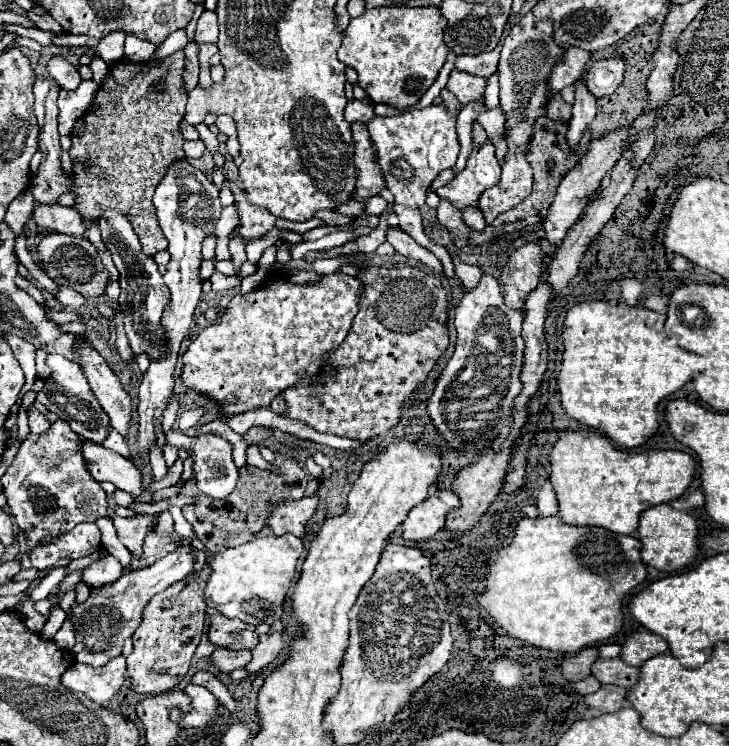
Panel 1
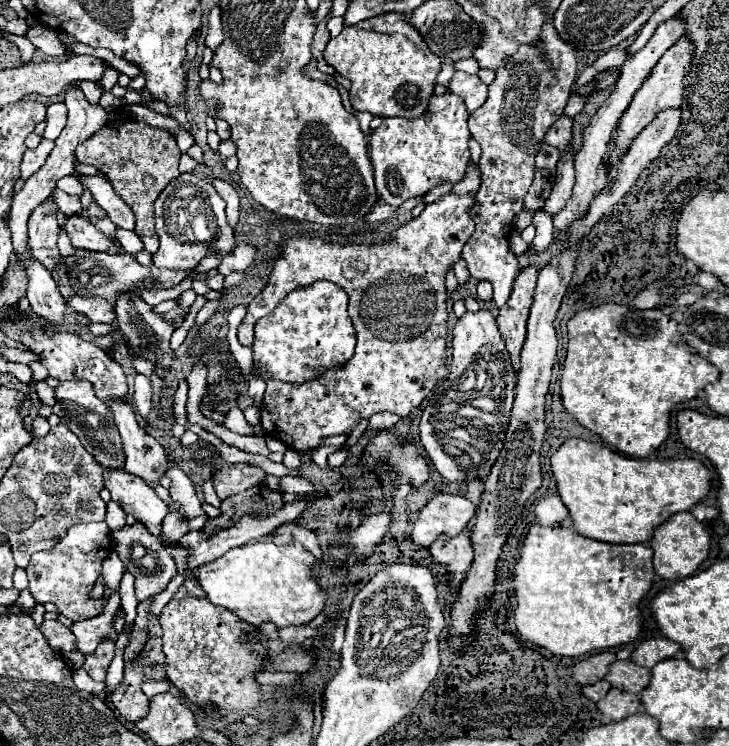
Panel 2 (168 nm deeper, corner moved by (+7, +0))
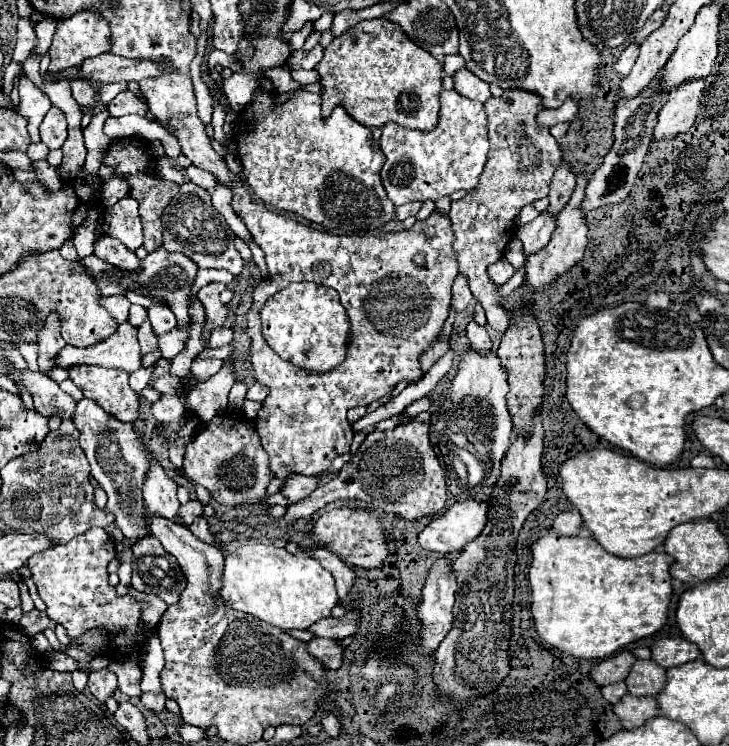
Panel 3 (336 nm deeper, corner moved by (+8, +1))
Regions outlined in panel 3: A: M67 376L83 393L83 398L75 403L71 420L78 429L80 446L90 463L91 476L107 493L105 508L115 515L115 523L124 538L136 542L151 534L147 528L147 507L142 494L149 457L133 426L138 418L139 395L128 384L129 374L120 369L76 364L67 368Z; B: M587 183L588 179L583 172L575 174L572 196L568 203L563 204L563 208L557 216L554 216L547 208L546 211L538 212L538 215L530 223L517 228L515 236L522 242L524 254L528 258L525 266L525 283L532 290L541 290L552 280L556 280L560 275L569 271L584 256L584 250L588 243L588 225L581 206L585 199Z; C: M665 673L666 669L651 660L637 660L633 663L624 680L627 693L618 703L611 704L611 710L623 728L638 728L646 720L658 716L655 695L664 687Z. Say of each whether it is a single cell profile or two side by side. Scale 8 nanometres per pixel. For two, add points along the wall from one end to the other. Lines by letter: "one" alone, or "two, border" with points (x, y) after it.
A: two, border (83, 397), (86, 396), (95, 400), (110, 414), (132, 424)
B: two, border (556, 216), (555, 226), (549, 240), (542, 248), (527, 256)
C: two, border (627, 693), (637, 696), (647, 695), (654, 697)

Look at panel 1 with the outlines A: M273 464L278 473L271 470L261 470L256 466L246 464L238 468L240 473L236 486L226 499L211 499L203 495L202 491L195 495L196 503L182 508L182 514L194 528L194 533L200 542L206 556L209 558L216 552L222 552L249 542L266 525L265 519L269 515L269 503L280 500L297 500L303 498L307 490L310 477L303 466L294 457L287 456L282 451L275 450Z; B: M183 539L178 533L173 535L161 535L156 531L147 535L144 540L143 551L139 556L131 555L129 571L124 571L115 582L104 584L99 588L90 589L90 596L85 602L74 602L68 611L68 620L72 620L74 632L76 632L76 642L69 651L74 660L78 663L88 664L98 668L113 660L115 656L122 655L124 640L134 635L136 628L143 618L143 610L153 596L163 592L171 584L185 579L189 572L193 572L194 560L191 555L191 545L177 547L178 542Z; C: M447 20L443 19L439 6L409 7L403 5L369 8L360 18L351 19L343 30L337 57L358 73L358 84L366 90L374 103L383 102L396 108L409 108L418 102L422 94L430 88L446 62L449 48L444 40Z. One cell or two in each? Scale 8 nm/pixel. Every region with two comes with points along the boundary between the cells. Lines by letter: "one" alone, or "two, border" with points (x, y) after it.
A: one
B: two, border (176, 546), (172, 551), (153, 563), (129, 571)
C: one

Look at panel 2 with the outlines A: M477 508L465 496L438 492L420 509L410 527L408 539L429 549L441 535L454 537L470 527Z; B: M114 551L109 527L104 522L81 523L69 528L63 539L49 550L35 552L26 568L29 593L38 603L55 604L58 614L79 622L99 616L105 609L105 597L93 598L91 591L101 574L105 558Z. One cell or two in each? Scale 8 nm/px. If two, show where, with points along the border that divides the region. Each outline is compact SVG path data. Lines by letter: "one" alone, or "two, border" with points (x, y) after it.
A: one
B: one

